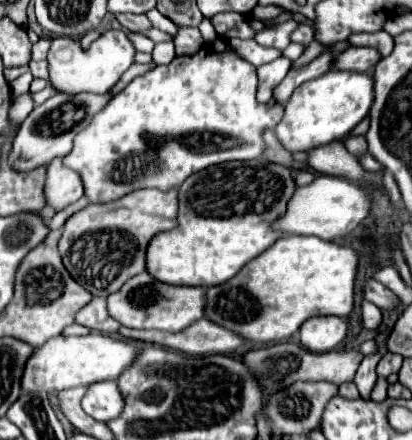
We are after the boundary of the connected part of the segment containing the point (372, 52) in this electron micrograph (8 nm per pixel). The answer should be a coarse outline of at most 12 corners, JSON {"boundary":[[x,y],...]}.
{"boundary":[[349,46],[331,70],[367,72],[379,62],[375,48]]}

